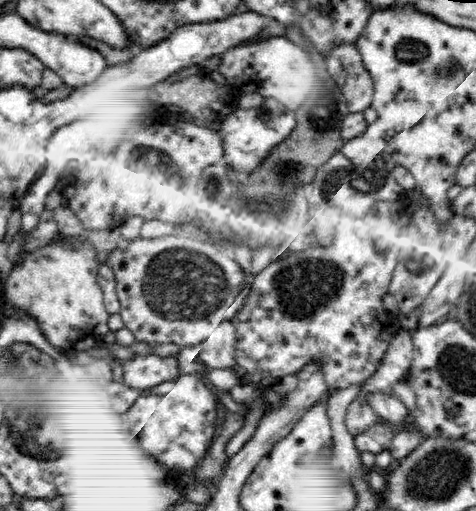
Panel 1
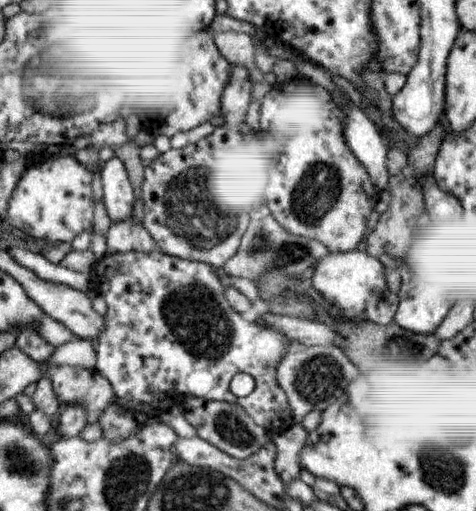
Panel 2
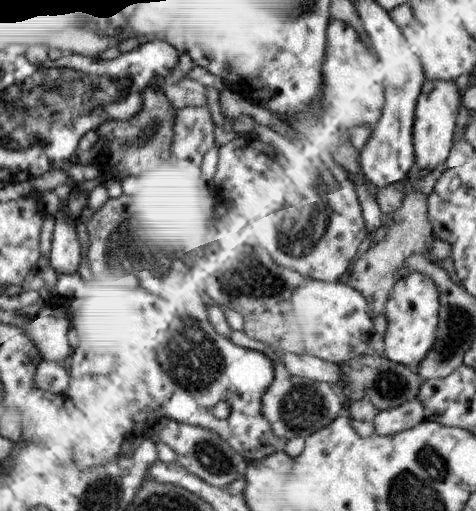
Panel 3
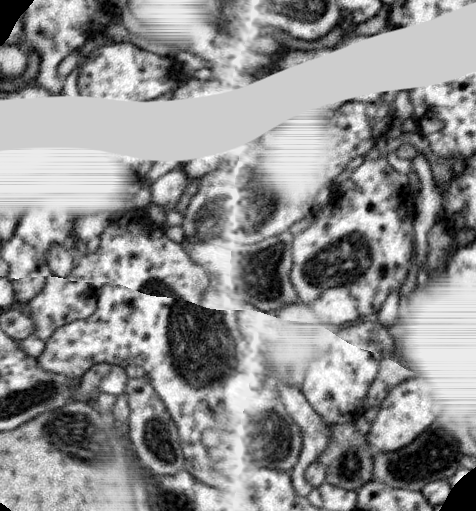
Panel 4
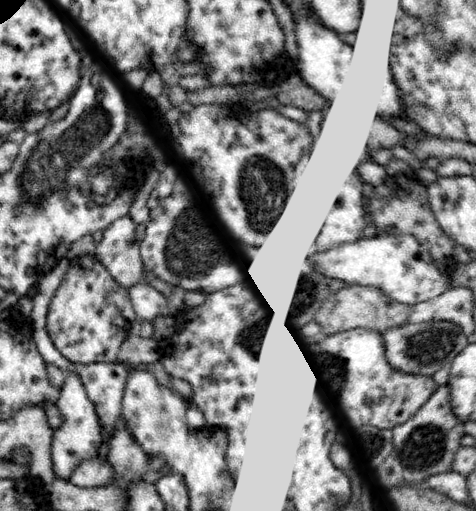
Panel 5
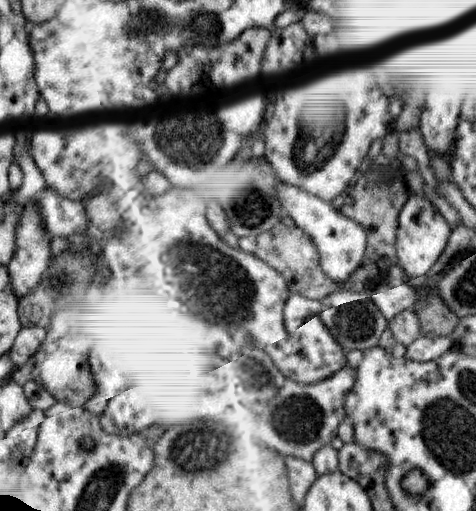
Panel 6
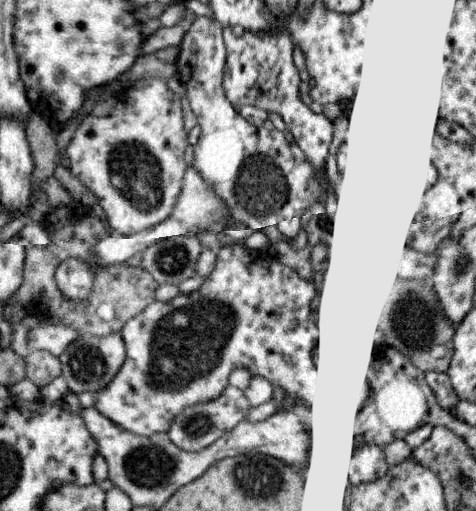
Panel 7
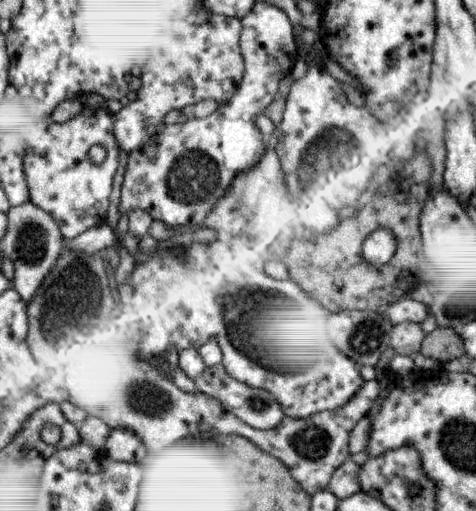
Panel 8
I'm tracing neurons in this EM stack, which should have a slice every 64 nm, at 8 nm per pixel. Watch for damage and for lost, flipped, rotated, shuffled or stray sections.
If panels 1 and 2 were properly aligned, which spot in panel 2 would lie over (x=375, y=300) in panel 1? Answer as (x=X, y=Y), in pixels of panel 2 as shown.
(x=187, y=384)

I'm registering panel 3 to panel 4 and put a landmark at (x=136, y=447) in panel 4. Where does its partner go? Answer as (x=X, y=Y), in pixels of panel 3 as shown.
(x=205, y=481)

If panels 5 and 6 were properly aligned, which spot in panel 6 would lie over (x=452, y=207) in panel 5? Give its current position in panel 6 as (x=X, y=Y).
(x=414, y=230)

